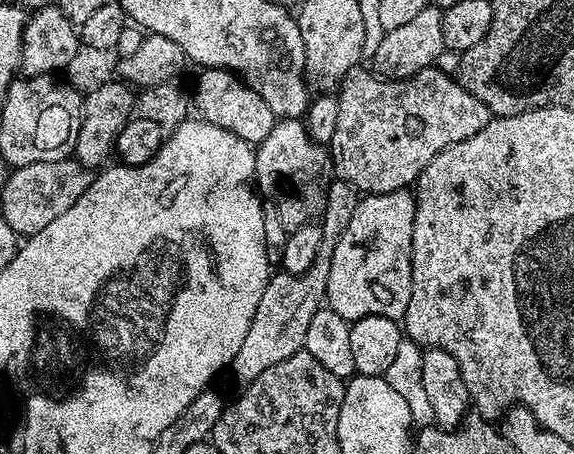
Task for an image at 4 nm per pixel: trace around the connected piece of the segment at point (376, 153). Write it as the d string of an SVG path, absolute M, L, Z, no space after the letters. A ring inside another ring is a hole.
M360 66L349 70L349 74L339 84L337 128L329 145L334 175L352 184L361 194L376 196L382 192L410 189L425 166L429 166L429 162L433 162L441 150L457 142L465 142L465 138L473 138L473 134L477 134L477 130L485 130L493 118L485 102L473 98L473 94L462 88L452 73L450 76L442 72L439 66L426 68L403 80L384 78L370 67L367 68Z

